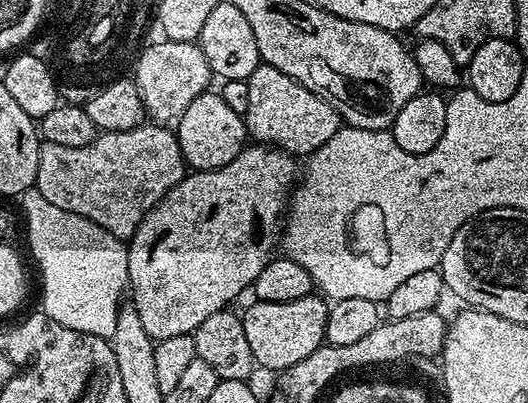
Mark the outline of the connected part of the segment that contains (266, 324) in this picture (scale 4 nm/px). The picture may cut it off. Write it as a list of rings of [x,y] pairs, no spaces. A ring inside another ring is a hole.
[[[319,294],[298,297],[298,301],[282,301],[281,303],[253,302],[248,312],[243,312],[246,338],[250,350],[254,353],[257,368],[265,367],[268,371],[281,373],[298,365],[316,349],[326,343],[326,321],[329,304]]]

